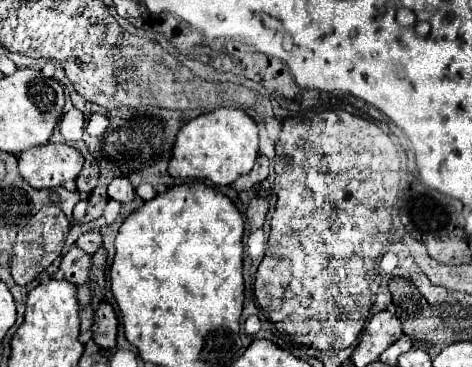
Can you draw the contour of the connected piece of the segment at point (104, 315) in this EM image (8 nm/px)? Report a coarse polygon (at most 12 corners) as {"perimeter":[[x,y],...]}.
{"perimeter":[[110,303],[94,313],[92,339],[100,349],[116,347],[118,317]]}

